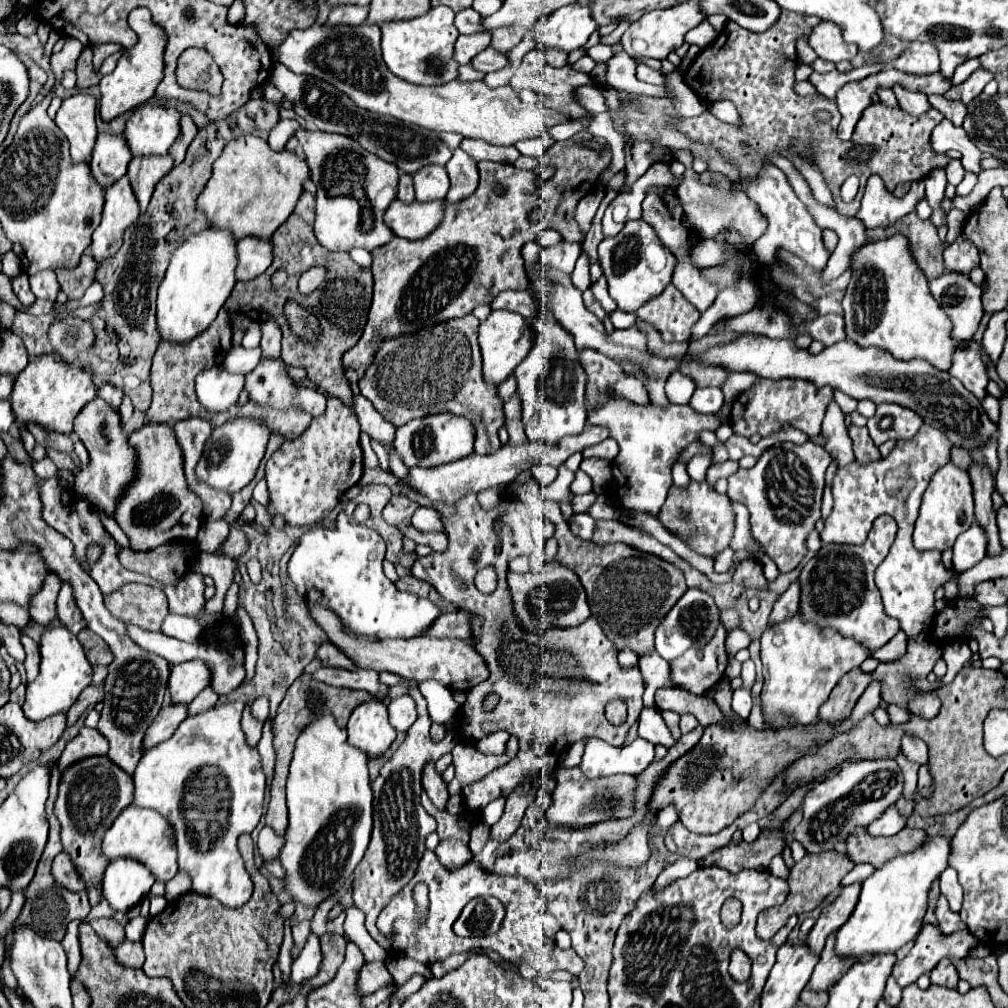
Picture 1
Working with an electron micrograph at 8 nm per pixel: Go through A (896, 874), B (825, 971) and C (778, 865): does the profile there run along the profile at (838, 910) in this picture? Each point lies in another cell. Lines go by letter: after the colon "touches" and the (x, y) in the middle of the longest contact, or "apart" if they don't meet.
A: touches (853, 909)
B: touches (825, 942)
C: apart

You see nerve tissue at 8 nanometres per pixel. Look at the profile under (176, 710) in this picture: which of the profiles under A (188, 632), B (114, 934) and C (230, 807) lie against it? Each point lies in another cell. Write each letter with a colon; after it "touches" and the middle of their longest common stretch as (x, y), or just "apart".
A: apart
B: apart
C: touches (169, 737)

